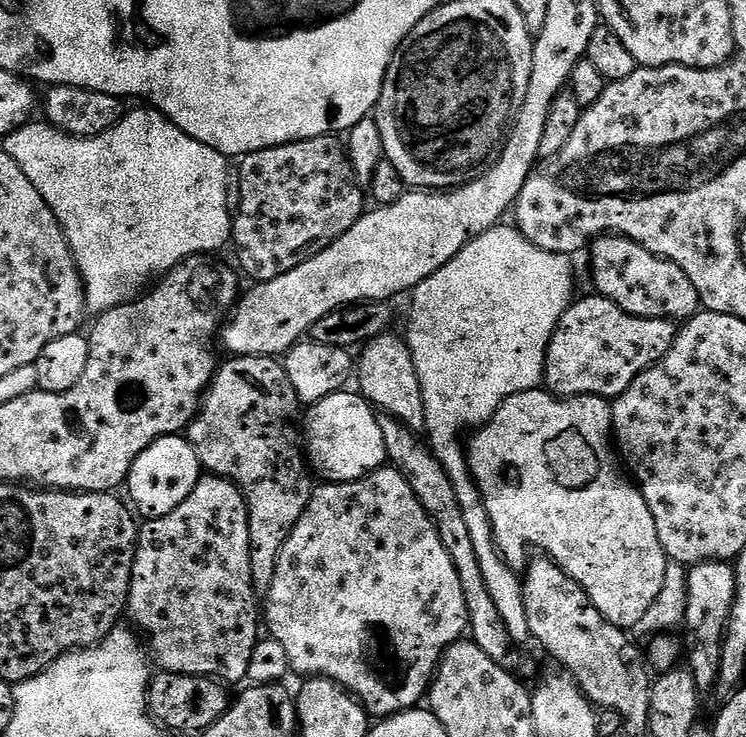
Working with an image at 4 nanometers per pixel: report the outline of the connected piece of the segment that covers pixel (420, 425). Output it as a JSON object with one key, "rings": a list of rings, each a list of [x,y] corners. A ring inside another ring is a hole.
{"rings":[[[385,334],[369,340],[363,345],[361,356],[358,356],[358,380],[360,376],[360,396],[371,404],[373,409],[392,416],[413,432],[425,431],[426,406],[422,398],[422,386],[418,382],[418,374],[414,366],[412,352],[408,349],[407,339],[403,335]]]}

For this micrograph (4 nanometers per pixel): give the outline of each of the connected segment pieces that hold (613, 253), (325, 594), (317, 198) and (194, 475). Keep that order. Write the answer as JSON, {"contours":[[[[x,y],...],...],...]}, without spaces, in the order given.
{"contours":[[[[605,234],[597,236],[590,245],[592,252],[592,280],[596,283],[595,291],[614,302],[626,314],[634,314],[642,318],[667,318],[673,322],[683,322],[691,319],[701,311],[702,305],[698,298],[698,290],[694,290],[694,282],[686,278],[686,270],[658,254],[654,254],[638,242],[629,240],[627,236]]],[[[383,466],[360,480],[324,482],[320,485],[313,491],[302,518],[298,518],[298,526],[294,526],[290,538],[286,538],[286,546],[282,546],[278,570],[274,570],[274,582],[266,594],[265,600],[268,601],[265,604],[263,601],[262,604],[267,635],[282,642],[287,656],[290,657],[292,672],[300,675],[300,678],[327,676],[329,680],[340,680],[340,652],[372,652],[372,660],[376,665],[373,666],[364,689],[358,692],[364,707],[373,717],[380,716],[376,718],[387,718],[395,716],[398,712],[415,709],[419,705],[416,703],[419,700],[421,703],[427,697],[428,689],[432,686],[432,678],[436,669],[440,667],[440,659],[444,657],[444,651],[469,631],[466,594],[462,594],[462,578],[458,578],[458,570],[454,570],[454,562],[450,562],[450,554],[446,554],[446,546],[442,546],[442,538],[438,538],[434,522],[426,514],[422,502],[418,502],[407,476],[399,468]]],[[[329,134],[319,136],[318,138],[310,138],[309,140],[295,140],[292,144],[283,144],[281,148],[267,148],[261,152],[251,152],[249,156],[243,157],[239,161],[240,164],[240,213],[235,213],[232,221],[232,238],[231,243],[236,244],[236,256],[240,259],[239,267],[244,267],[243,275],[249,276],[249,281],[259,282],[261,280],[273,280],[282,274],[286,274],[290,270],[294,270],[294,266],[302,266],[302,262],[306,262],[310,258],[314,258],[314,254],[322,254],[322,250],[326,250],[326,246],[333,244],[339,236],[346,234],[346,230],[350,230],[350,226],[354,226],[354,222],[358,222],[358,218],[364,215],[366,205],[364,205],[364,196],[366,200],[366,192],[361,187],[356,175],[352,171],[351,162],[348,160],[346,144],[343,139],[337,138],[335,135]]],[[[180,434],[163,436],[134,458],[126,481],[127,499],[137,513],[141,512],[144,520],[157,520],[170,514],[170,510],[178,510],[178,506],[190,498],[201,475],[200,459],[192,443]]]]}

